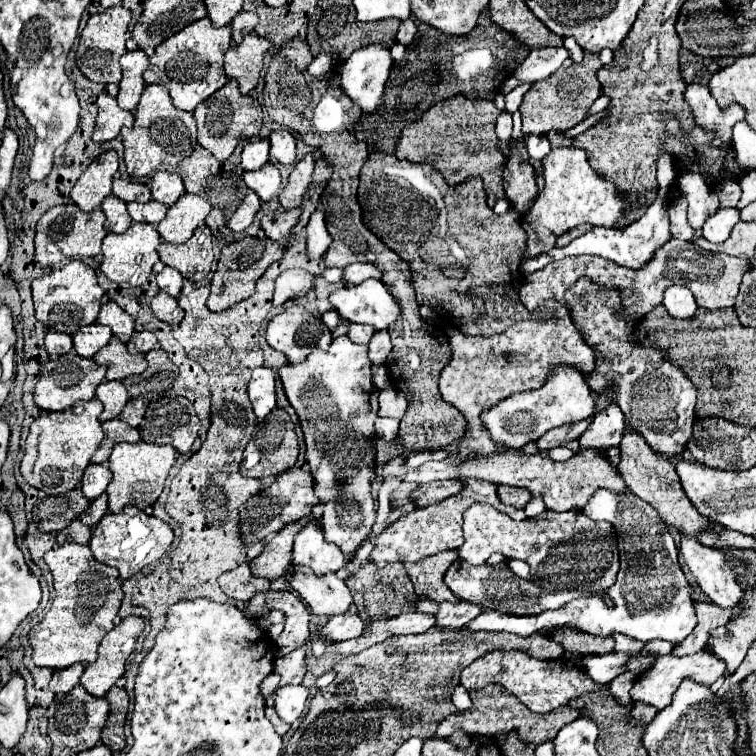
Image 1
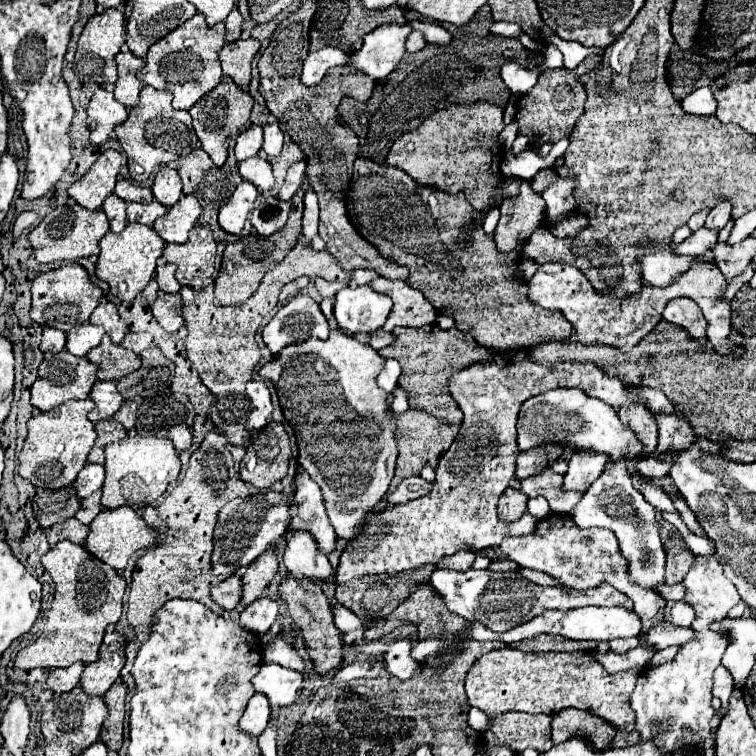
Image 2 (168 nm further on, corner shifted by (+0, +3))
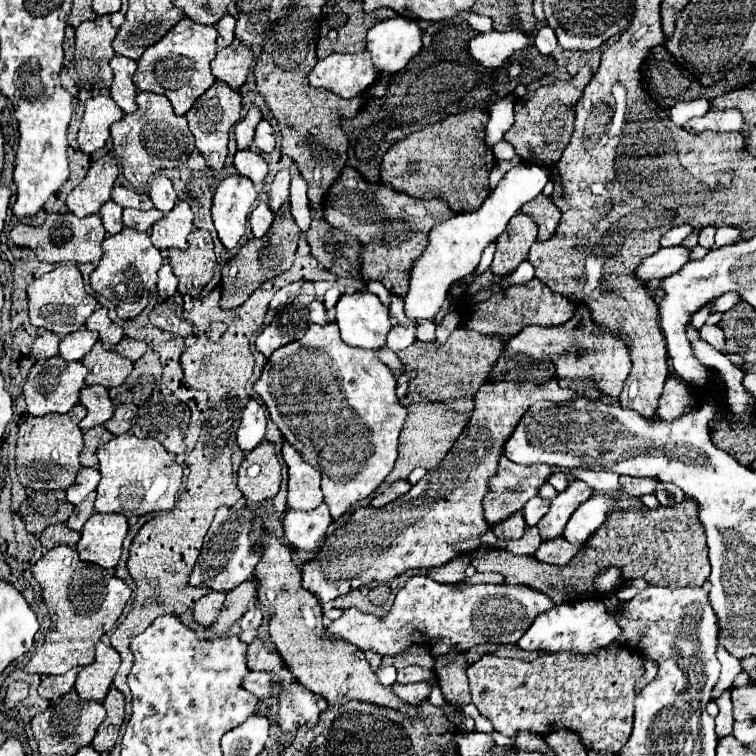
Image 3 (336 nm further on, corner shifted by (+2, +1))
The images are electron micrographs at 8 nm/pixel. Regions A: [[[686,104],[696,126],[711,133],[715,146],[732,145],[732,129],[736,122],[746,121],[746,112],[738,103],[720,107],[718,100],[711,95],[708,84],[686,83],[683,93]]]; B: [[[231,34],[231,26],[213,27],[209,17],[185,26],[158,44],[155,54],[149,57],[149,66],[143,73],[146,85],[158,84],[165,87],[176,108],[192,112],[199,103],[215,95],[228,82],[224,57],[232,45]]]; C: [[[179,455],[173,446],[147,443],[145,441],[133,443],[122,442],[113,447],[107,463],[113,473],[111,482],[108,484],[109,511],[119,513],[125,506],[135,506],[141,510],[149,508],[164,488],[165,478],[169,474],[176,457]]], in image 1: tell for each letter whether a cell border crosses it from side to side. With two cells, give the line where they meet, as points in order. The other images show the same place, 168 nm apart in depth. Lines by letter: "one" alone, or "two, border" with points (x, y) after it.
A: one
B: one
C: one

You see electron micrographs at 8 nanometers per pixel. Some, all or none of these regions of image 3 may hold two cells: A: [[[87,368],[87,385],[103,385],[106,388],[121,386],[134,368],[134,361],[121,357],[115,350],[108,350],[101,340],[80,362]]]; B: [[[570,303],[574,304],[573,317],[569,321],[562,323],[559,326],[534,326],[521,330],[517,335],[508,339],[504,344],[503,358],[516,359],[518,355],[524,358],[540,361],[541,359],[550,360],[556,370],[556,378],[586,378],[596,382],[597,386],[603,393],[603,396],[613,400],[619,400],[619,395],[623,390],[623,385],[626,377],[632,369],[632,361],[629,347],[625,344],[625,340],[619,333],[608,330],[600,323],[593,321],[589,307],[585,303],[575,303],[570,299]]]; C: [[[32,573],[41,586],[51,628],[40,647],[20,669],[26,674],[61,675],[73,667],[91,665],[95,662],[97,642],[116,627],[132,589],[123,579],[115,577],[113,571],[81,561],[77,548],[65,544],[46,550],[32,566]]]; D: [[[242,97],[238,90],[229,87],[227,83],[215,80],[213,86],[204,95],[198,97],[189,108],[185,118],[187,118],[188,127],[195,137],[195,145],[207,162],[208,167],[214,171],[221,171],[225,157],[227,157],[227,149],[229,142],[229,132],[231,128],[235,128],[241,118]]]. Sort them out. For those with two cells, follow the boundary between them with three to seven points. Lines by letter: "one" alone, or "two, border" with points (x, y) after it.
A: one
B: one
C: one
D: one

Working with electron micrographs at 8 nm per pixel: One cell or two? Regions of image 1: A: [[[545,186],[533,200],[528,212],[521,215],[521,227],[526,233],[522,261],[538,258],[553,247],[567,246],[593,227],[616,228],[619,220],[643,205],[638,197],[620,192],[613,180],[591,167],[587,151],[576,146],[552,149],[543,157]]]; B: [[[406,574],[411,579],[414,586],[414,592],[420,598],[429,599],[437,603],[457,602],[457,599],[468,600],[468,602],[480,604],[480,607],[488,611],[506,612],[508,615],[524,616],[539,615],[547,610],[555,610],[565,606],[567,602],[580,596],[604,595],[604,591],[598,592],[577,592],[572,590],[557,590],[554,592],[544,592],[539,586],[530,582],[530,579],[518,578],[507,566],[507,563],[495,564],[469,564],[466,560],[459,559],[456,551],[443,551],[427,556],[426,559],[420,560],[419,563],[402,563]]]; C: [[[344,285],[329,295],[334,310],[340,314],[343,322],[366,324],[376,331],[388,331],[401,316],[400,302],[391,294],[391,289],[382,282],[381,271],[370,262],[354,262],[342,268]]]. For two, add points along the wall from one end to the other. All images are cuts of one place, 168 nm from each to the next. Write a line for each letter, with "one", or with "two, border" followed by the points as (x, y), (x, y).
A: two, border (593, 226), (588, 222), (582, 222), (572, 227), (555, 242), (556, 246)
B: two, border (458, 559), (448, 567), (443, 575), (445, 585), (457, 598)
C: two, border (381, 279), (368, 277), (357, 284), (344, 283)

